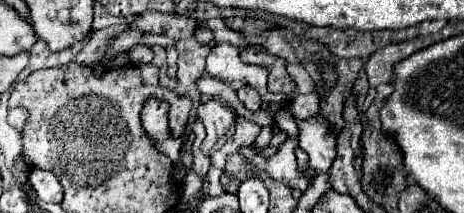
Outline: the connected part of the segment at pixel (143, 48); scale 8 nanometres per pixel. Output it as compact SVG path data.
M137 45L137 47L133 47L131 51L129 51L129 55L131 55L131 61L135 63L135 61L139 61L139 63L149 63L151 59L153 59L153 53L151 53L151 49L147 47L147 45Z

